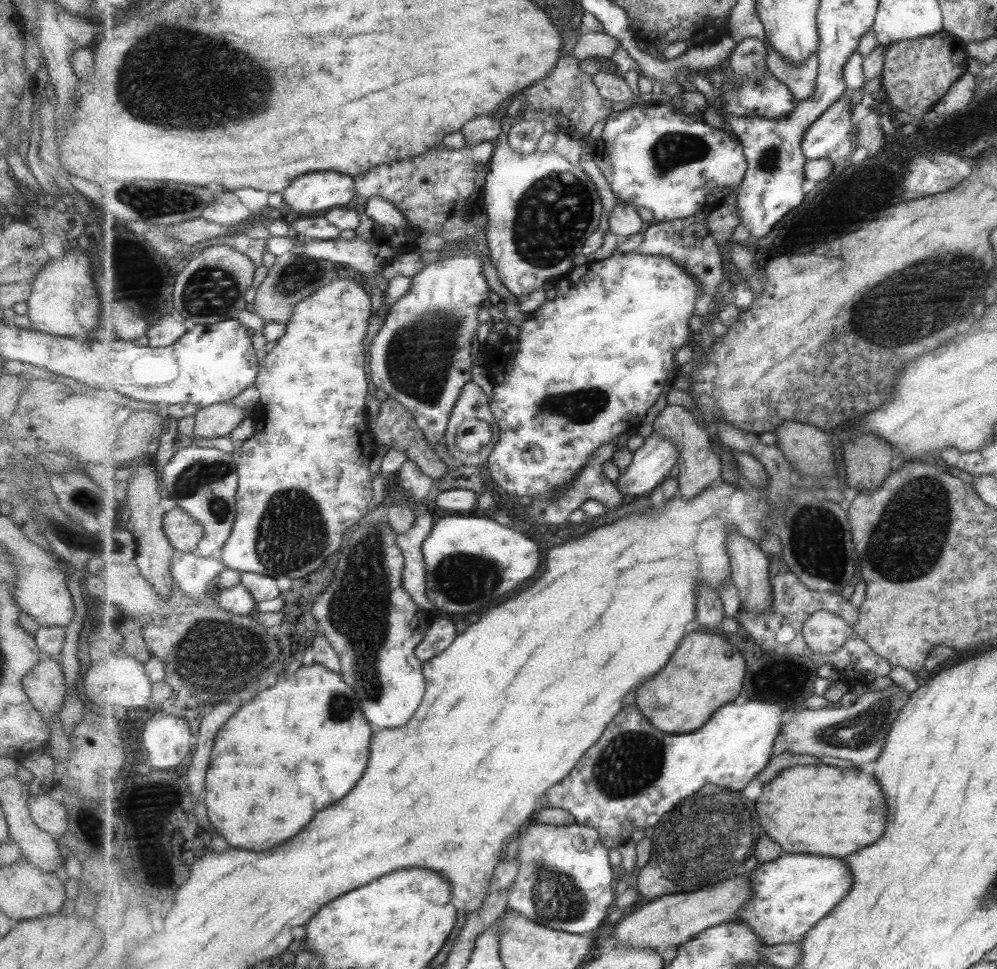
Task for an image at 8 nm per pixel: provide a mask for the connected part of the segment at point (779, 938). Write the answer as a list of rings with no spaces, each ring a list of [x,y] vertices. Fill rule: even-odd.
[[[786,853],[748,874],[754,897],[733,921],[753,927],[767,946],[801,944],[819,921],[846,900],[855,883],[845,858],[833,855]]]

